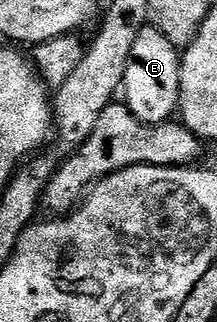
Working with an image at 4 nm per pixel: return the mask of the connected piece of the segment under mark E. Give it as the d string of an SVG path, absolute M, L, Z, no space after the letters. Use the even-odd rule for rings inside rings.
M151 24L138 32L138 40L134 40L134 48L130 48L130 60L126 64L126 76L122 87L122 98L139 122L148 126L156 126L159 122L169 121L177 113L180 105L180 59L181 51L162 32L158 32Z

